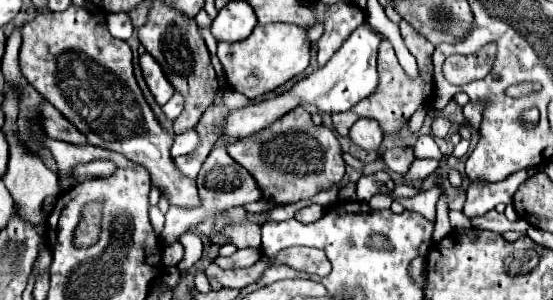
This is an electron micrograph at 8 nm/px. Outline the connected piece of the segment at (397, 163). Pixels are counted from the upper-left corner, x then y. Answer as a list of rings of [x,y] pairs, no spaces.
[[[394,147],[394,149],[386,149],[380,155],[380,159],[386,163],[390,171],[406,173],[410,163],[414,161],[414,155],[412,155],[412,147]]]

